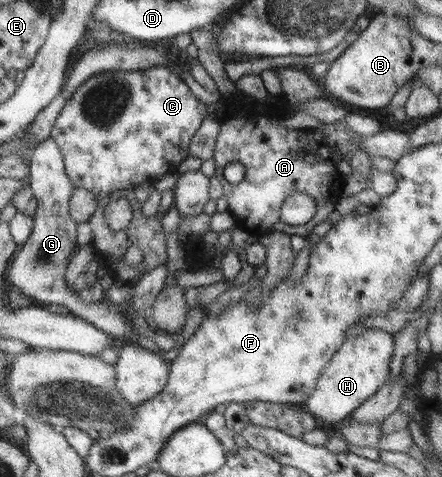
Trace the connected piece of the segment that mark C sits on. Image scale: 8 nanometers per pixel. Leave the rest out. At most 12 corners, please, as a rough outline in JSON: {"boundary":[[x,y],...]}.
{"boundary":[[170,66],[103,71],[50,138],[96,197],[186,162],[207,106]]}

